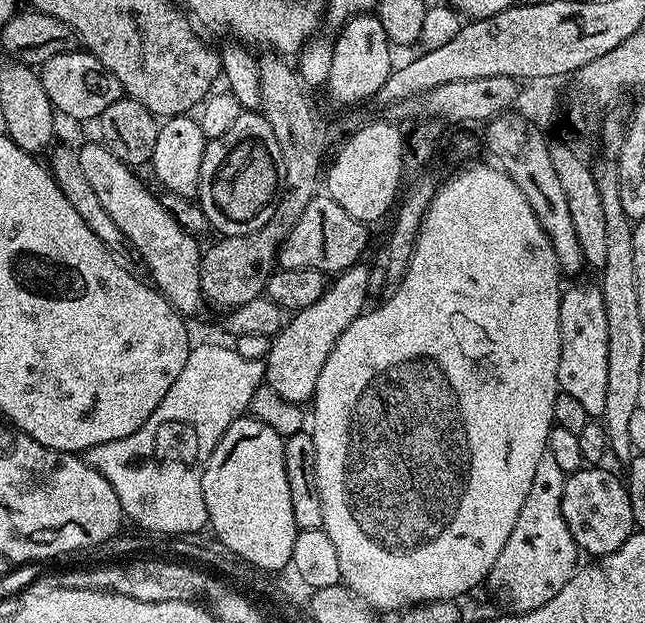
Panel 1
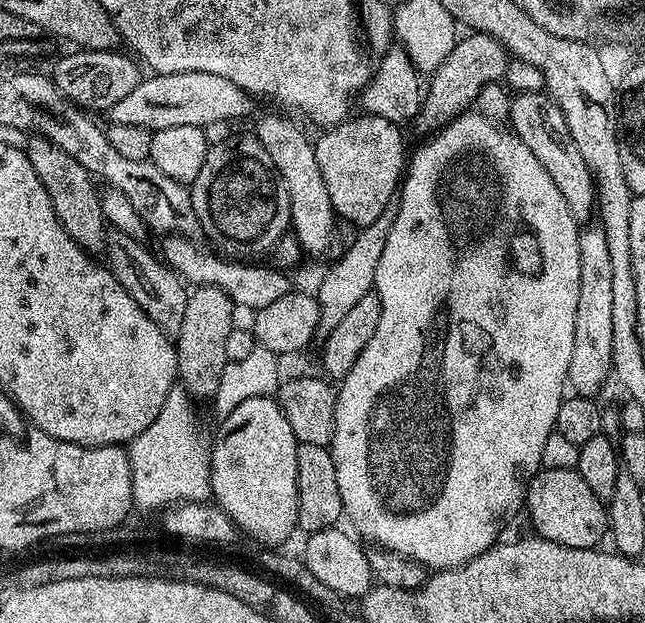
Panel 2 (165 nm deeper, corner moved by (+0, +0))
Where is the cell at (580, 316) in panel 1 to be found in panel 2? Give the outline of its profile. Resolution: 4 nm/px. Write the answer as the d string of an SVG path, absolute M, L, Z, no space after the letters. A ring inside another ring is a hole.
M599 226L587 228L581 231L578 238L578 310L574 310L574 351L570 354L568 384L575 395L595 397L596 391L612 376L614 322L610 313L613 297L606 234Z

